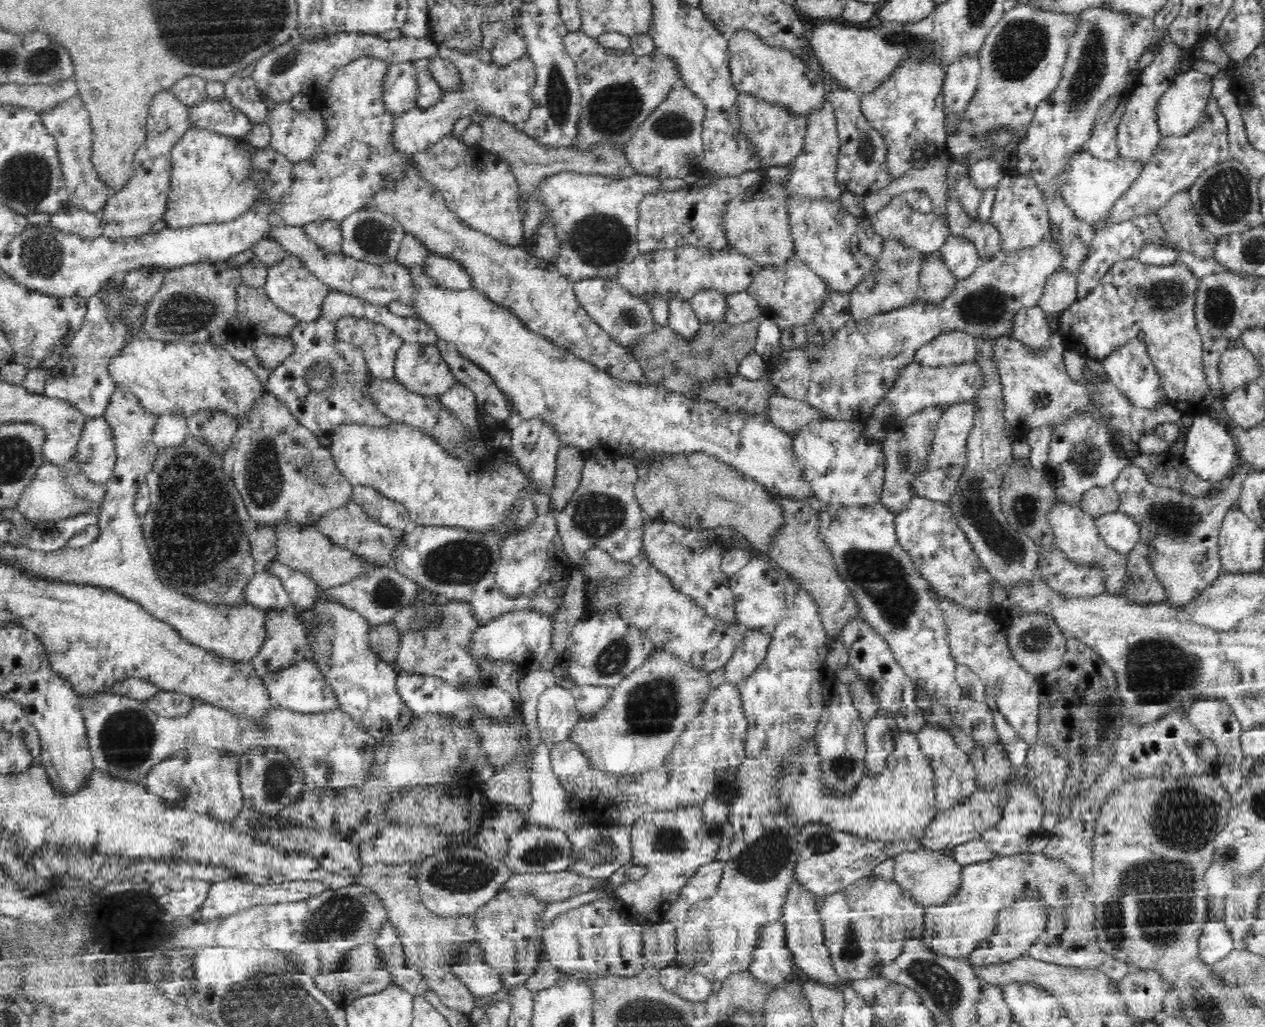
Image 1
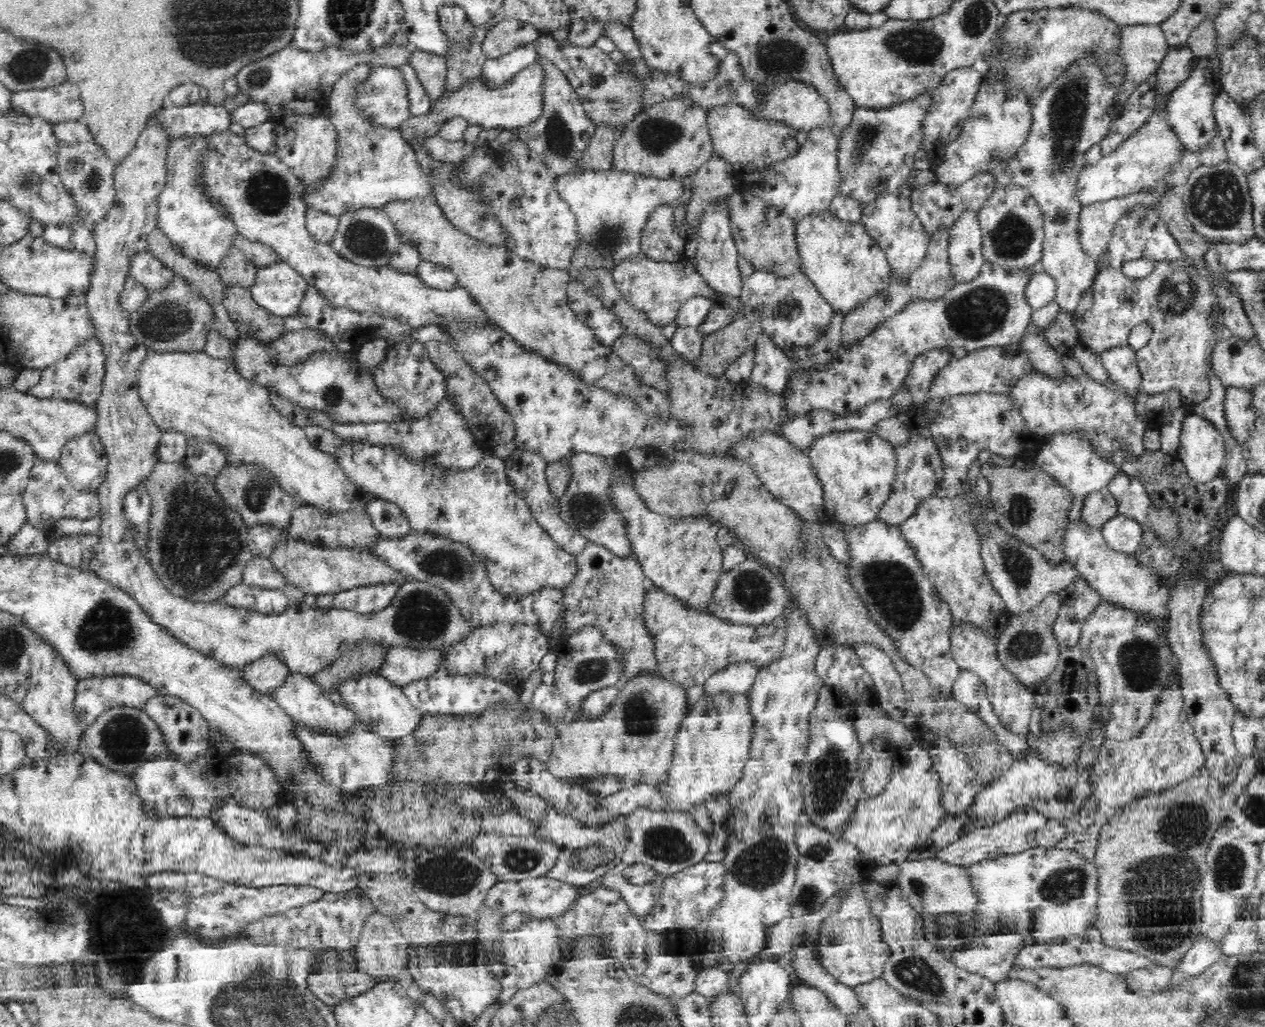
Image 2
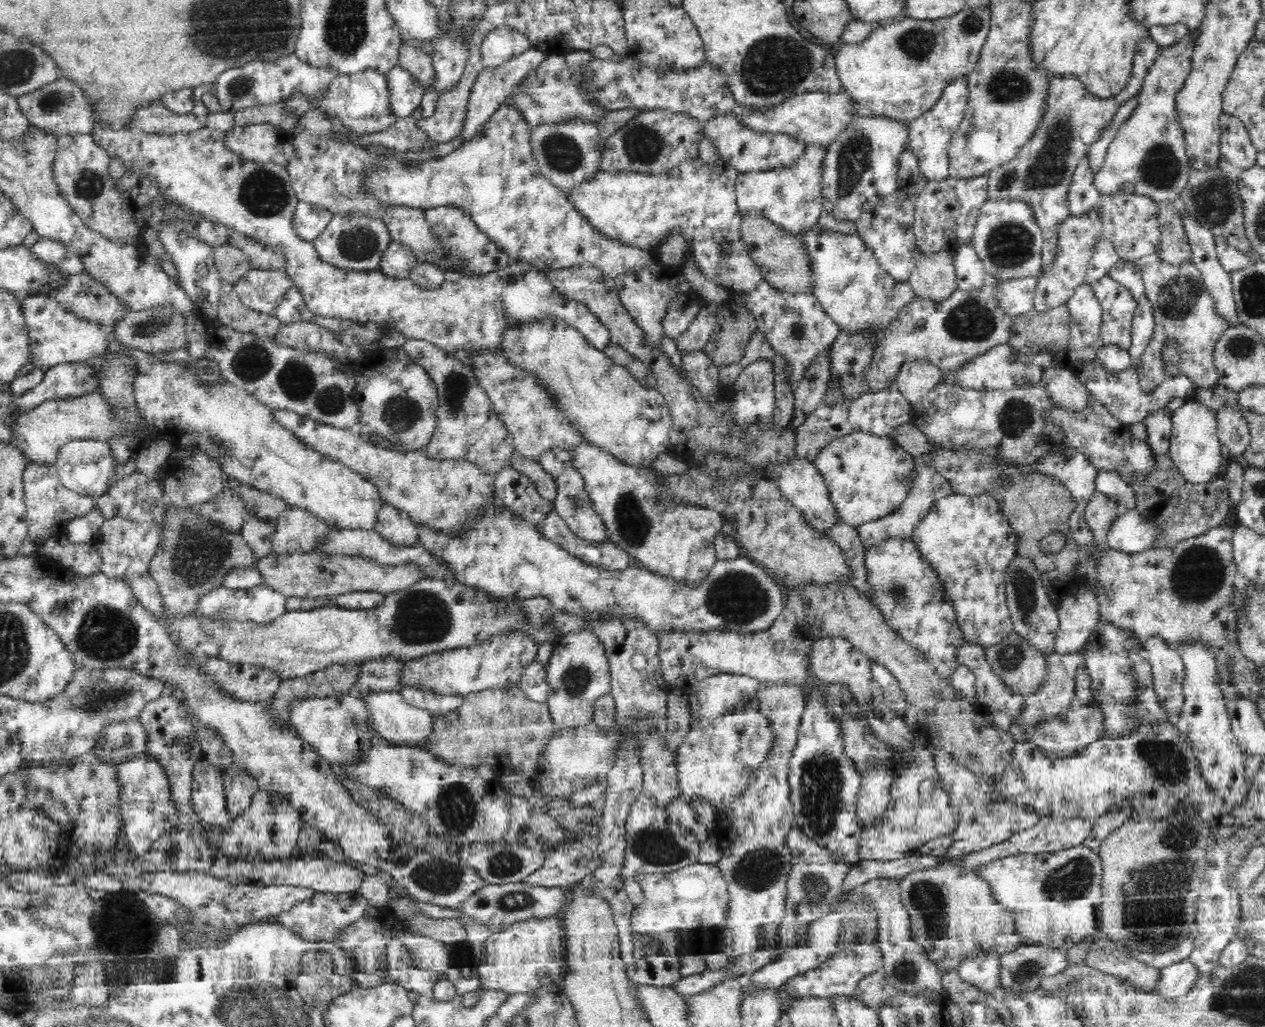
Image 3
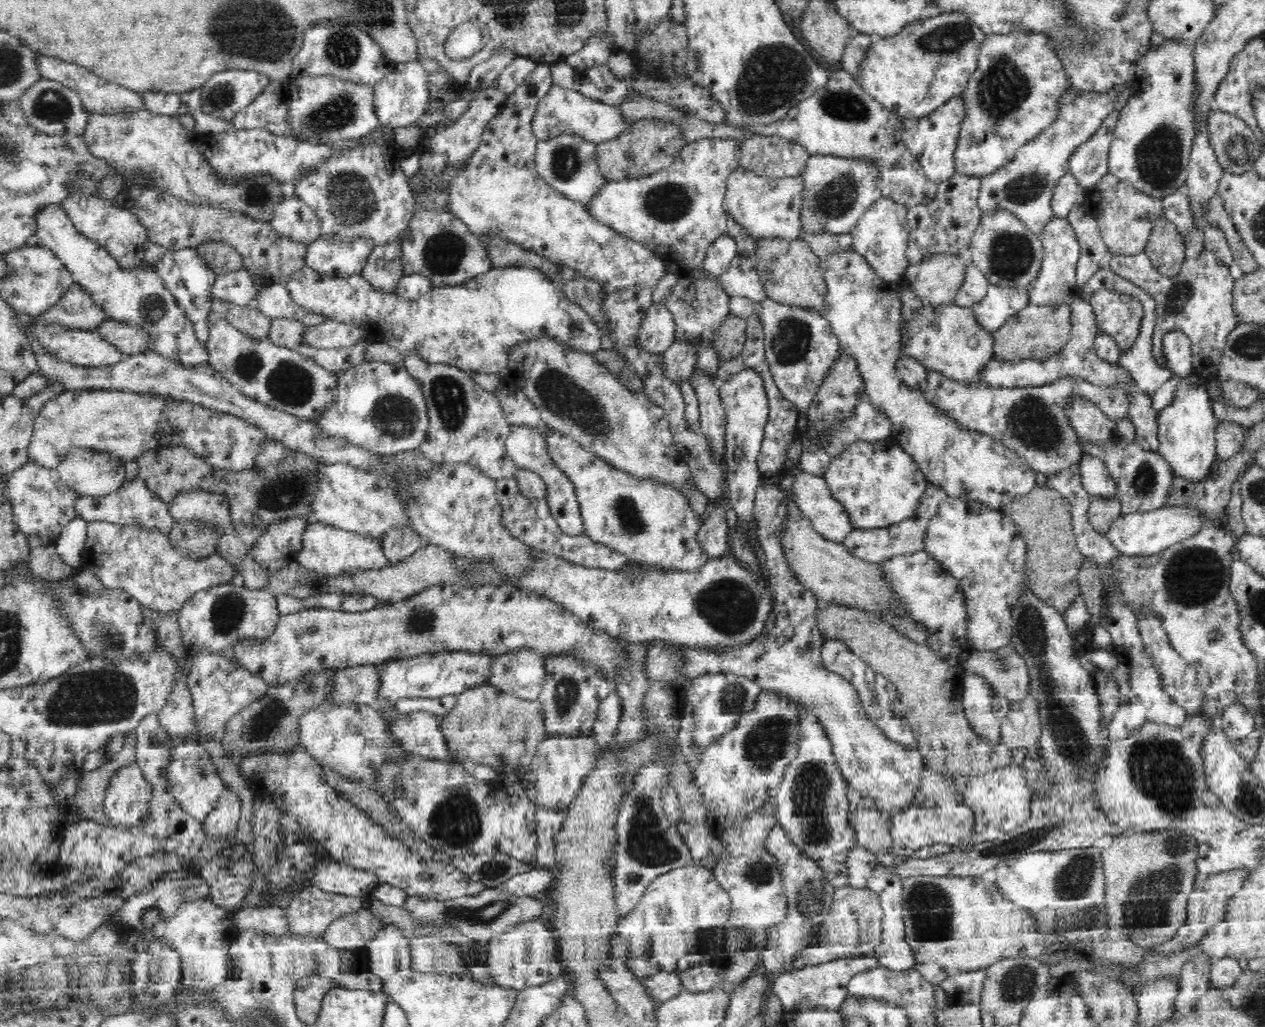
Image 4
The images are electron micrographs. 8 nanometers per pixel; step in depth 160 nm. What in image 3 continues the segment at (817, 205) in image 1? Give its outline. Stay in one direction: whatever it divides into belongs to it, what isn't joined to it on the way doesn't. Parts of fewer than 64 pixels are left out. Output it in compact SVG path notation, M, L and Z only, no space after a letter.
M810 226L800 235L811 270L811 290L836 323L852 331L876 329L874 351L886 325L905 304L914 300L914 289L897 281L878 261L874 249L858 233L846 234Z

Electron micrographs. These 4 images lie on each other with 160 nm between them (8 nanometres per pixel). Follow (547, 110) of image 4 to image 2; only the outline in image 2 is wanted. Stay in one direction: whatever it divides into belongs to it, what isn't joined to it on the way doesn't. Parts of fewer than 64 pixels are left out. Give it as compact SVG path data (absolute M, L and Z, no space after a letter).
M536 60L529 64L520 72L514 73L514 78L510 82L498 88L489 88L486 85L484 75L480 74L462 84L456 92L445 94L440 99L432 103L429 111L423 115L410 115L403 120L397 128L401 132L403 139L410 145L416 147L424 142L424 138L432 138L440 134L440 128L448 124L454 118L463 118L470 125L480 125L483 128L513 128L521 129L530 124L542 110L542 86L544 86L543 68Z

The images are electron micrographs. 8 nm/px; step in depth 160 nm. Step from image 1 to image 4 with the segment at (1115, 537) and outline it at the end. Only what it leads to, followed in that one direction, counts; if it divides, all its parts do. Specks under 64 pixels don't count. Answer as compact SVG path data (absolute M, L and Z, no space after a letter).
M1164 506L1153 511L1120 515L1112 522L1106 537L1122 555L1150 556L1170 548L1170 545L1188 540L1204 526L1206 524L1201 522L1195 510Z

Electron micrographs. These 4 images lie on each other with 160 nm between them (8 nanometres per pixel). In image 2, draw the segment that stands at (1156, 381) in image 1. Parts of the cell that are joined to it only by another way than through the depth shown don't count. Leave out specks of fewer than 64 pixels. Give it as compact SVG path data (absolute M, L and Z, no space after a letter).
M1129 344L1109 348L1100 358L1114 387L1131 397L1144 392L1142 371L1138 366L1136 351Z

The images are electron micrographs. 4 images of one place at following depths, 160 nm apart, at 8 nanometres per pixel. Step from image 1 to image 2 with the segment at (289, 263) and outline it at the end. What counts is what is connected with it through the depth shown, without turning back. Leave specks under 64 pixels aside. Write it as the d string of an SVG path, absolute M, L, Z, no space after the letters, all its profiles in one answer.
M286 261L258 269L256 282L250 286L252 297L258 304L276 314L288 317L296 314L310 283Z

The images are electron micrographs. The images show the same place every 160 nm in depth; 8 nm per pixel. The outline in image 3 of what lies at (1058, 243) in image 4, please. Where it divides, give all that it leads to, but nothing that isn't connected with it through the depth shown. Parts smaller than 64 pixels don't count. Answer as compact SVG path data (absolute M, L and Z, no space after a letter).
M1096 204L1085 213L1072 215L1068 220L1064 220L1065 224L1060 234L1060 252L1058 252L1056 264L1046 270L1042 269L1041 275L1038 277L1033 308L1036 312L1046 312L1050 308L1066 305L1068 299L1074 294L1075 288L1084 283L1088 264L1096 252L1096 244L1105 239L1105 229L1101 224L1103 221L1100 219L1100 212L1102 212L1102 207L1100 204Z

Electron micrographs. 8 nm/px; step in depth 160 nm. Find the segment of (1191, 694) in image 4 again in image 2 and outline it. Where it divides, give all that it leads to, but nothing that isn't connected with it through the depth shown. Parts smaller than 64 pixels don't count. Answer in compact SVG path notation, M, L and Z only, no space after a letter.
M1180 681L1172 682L1172 688L1160 696L1161 704L1154 708L1150 724L1137 737L1126 740L1104 740L1098 750L1098 766L1090 768L1087 783L1091 786L1089 797L1069 817L1060 820L1066 834L1053 847L1077 852L1086 862L1093 862L1102 825L1112 818L1129 800L1148 793L1180 784L1203 770L1206 755L1200 739L1187 719L1184 695Z

